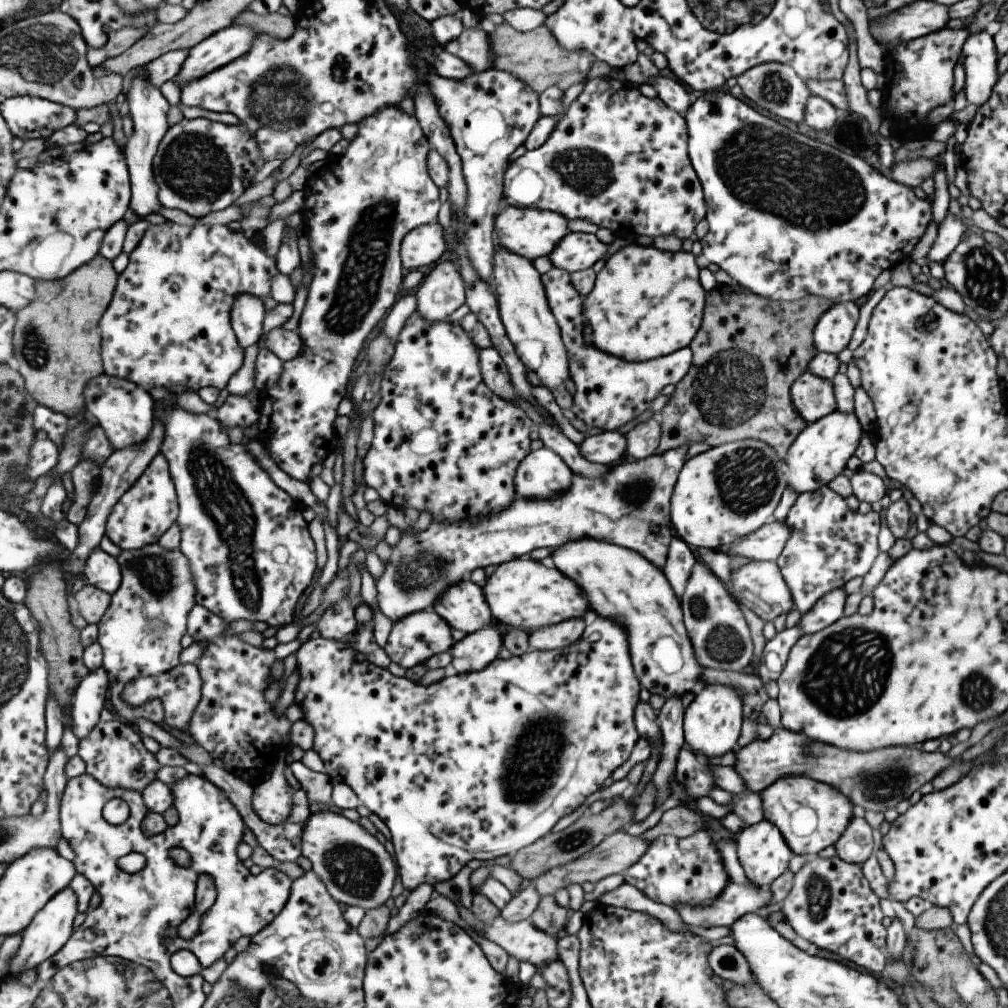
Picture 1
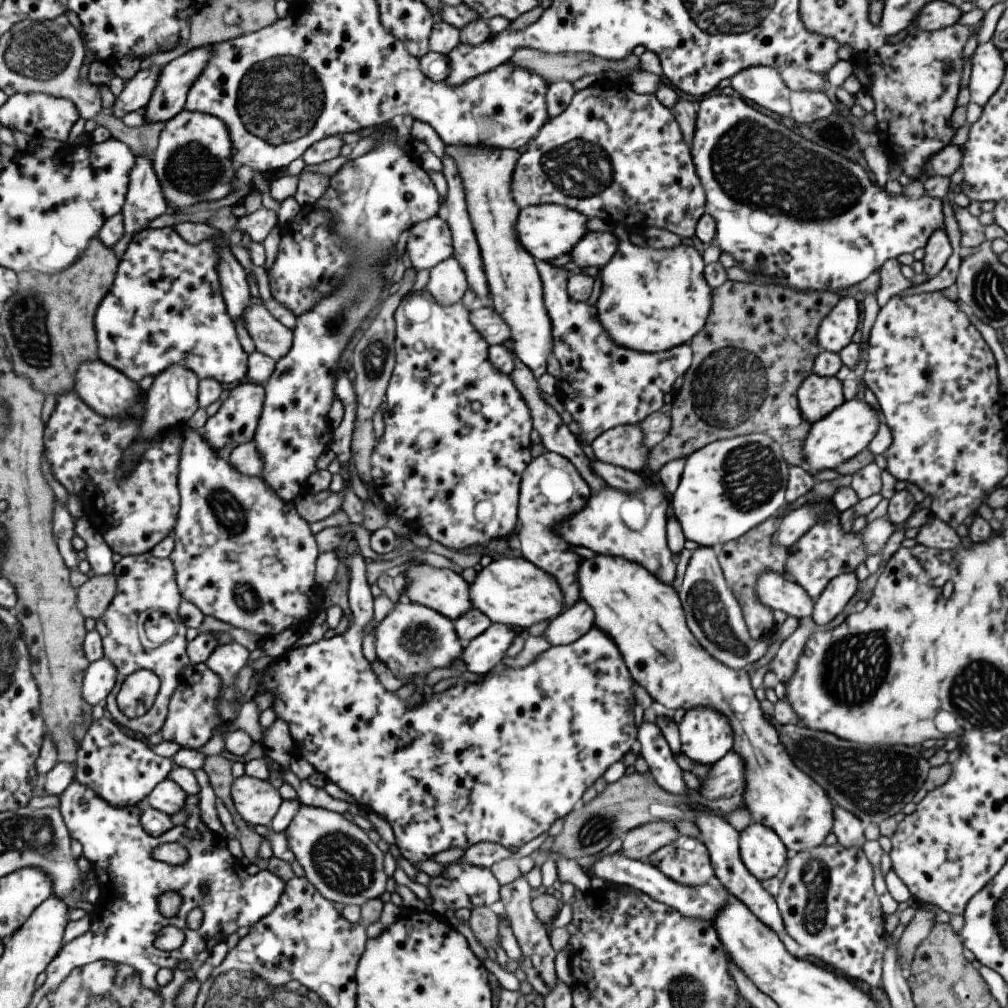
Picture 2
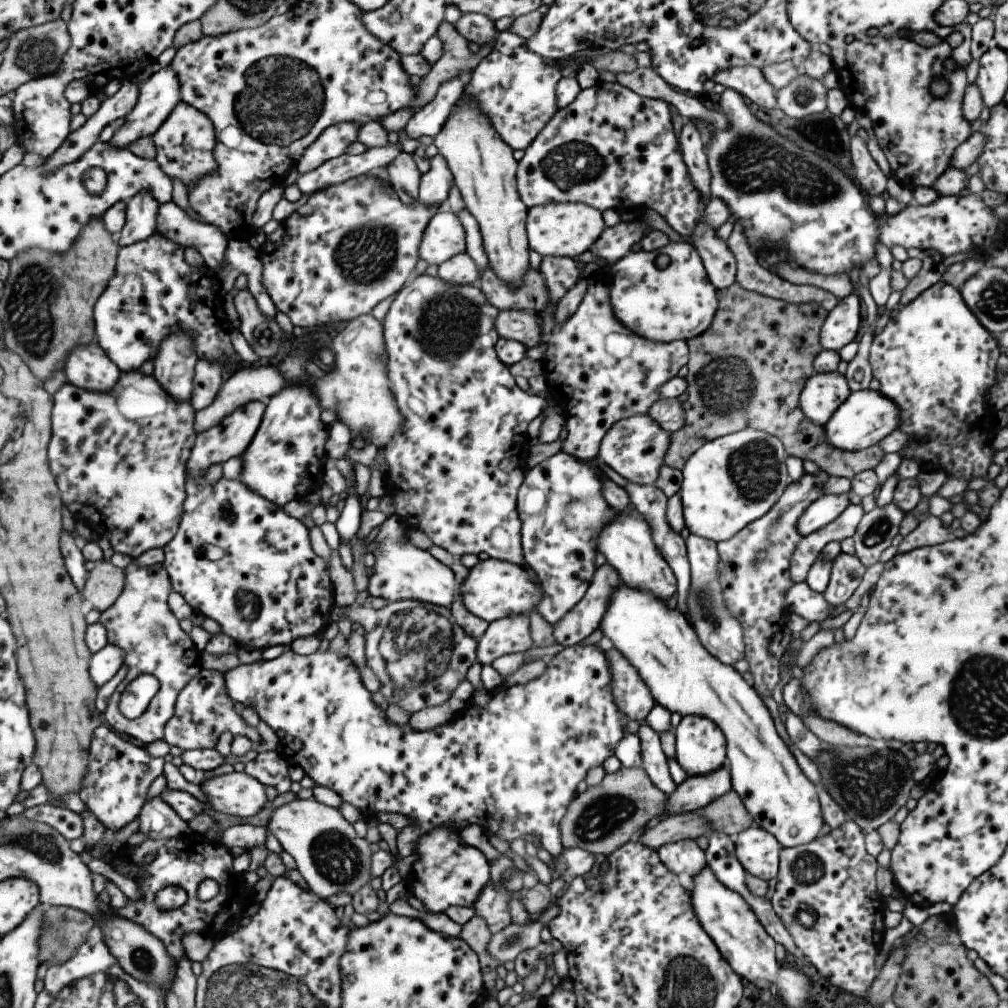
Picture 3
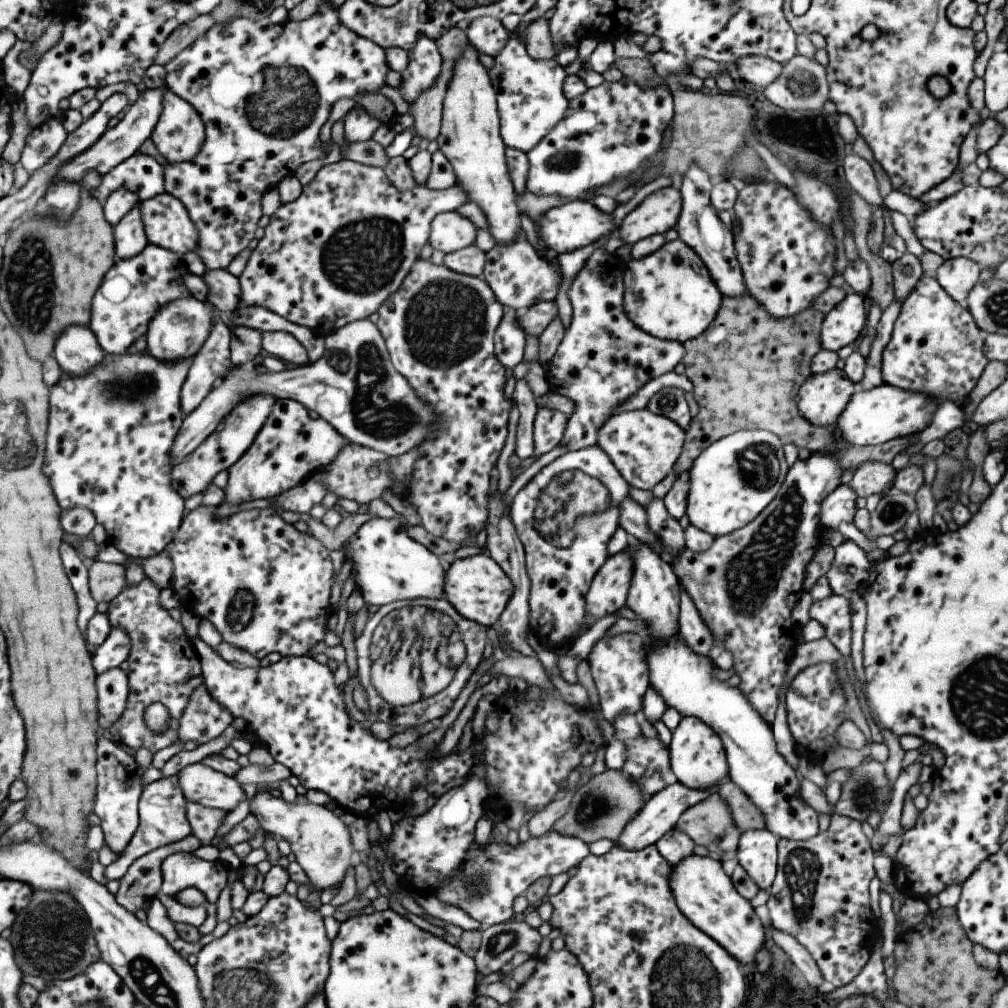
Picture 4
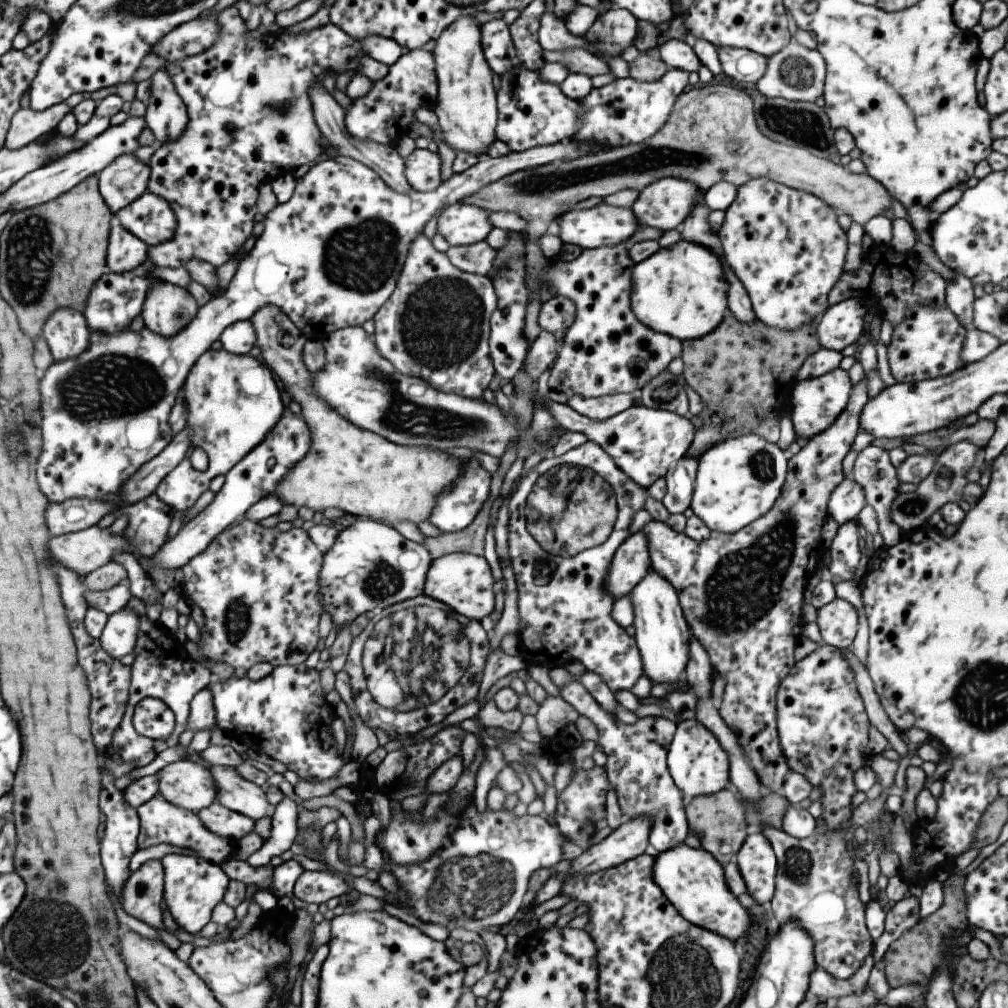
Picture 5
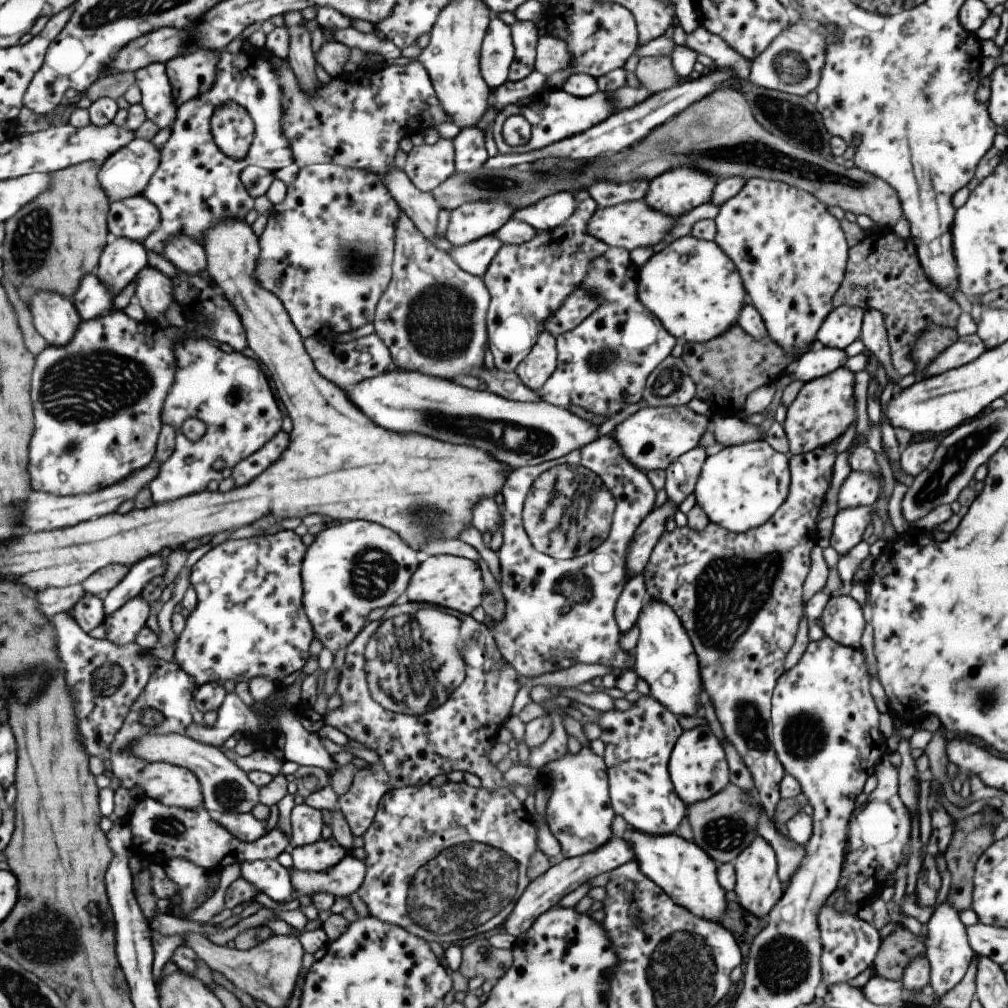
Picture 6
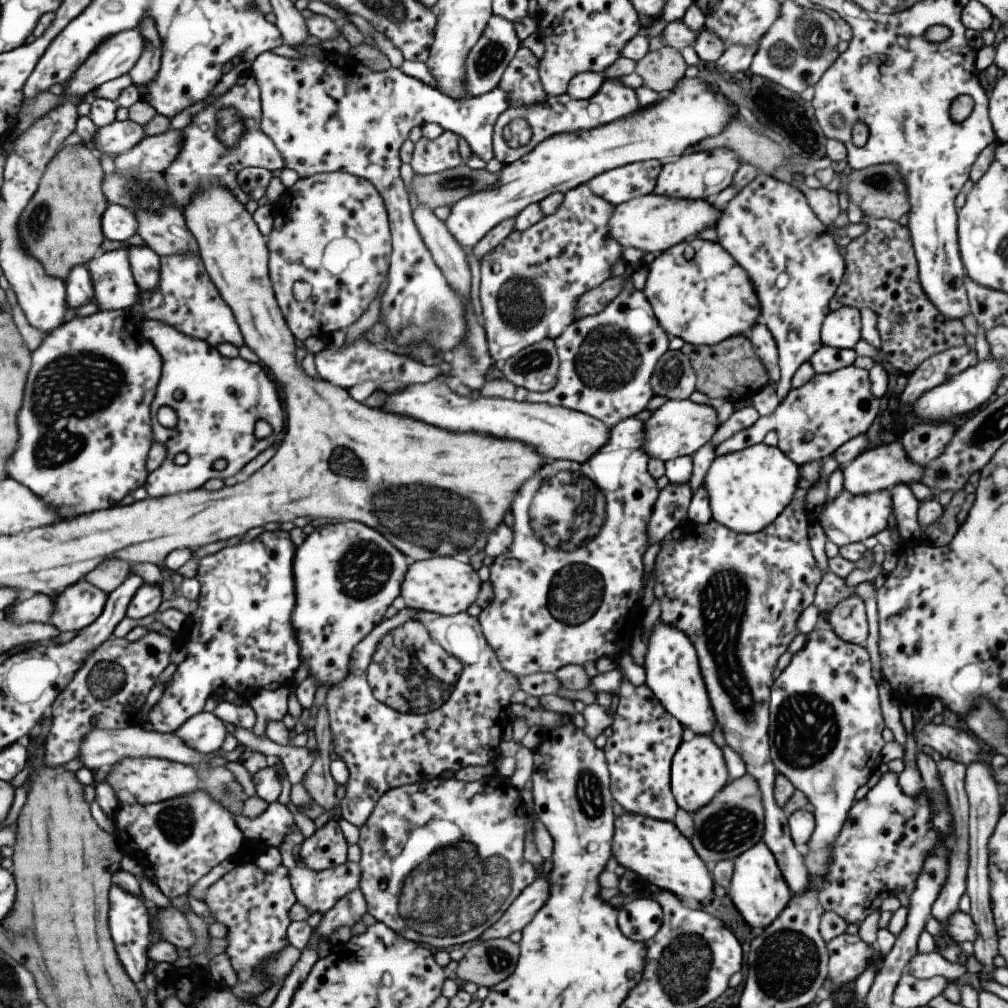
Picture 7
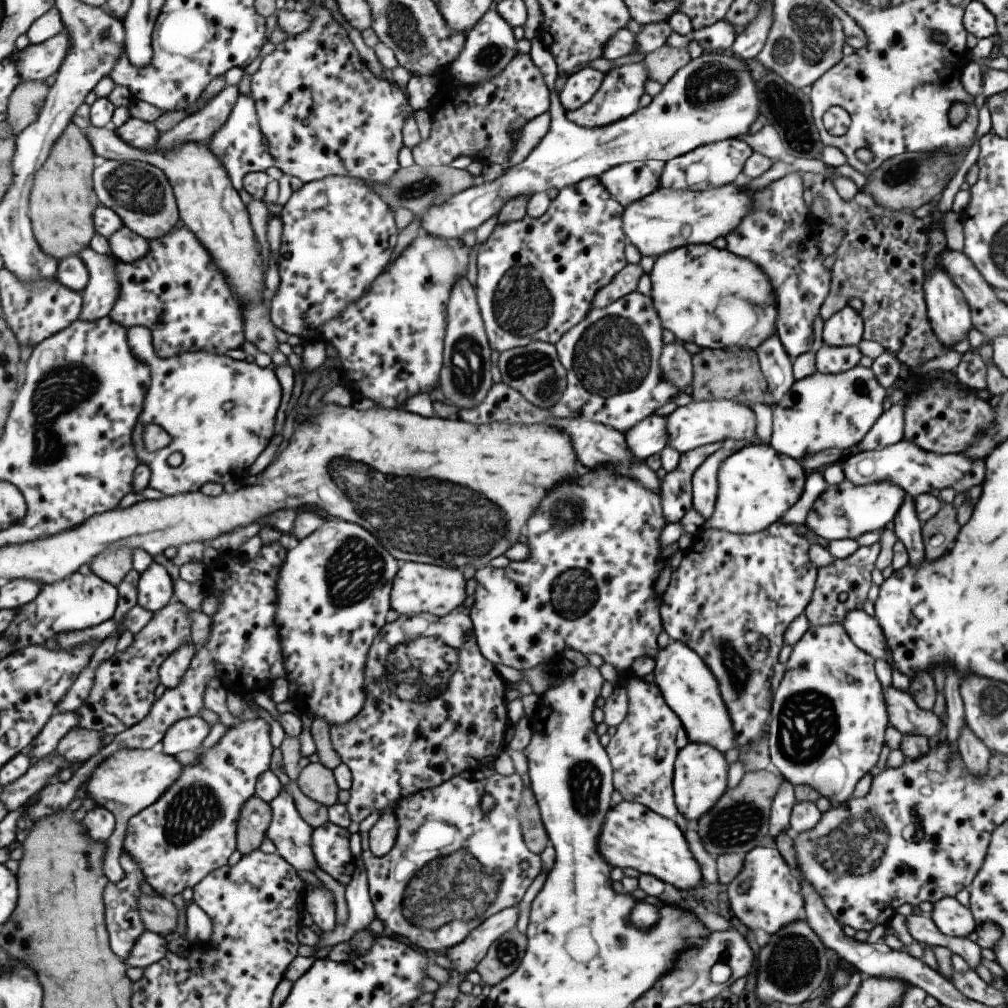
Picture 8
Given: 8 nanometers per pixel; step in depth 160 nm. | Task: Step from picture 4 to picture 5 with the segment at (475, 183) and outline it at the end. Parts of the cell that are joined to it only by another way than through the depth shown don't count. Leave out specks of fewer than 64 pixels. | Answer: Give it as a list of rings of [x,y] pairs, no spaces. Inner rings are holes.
[[[473,15],[457,16],[439,33],[430,53],[434,58],[438,84],[433,111],[441,128],[443,140],[453,152],[464,150],[482,158],[495,140],[497,113],[496,92],[491,85],[493,76],[482,53],[480,28],[481,25]]]

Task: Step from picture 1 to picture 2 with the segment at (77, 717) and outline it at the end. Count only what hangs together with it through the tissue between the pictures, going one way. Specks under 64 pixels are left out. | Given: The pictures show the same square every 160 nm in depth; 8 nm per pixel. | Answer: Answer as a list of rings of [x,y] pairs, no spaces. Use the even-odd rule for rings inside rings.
[[[103,656],[101,660],[92,662],[84,678],[85,700],[93,706],[103,704],[115,684],[116,674],[117,671],[108,658]]]

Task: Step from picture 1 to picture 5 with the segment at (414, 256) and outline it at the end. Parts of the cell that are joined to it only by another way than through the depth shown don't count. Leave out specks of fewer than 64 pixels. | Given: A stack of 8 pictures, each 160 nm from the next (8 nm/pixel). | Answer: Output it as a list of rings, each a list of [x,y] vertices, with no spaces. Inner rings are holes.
[[[465,203],[450,204],[438,217],[436,231],[451,246],[483,241],[493,228],[488,212]]]

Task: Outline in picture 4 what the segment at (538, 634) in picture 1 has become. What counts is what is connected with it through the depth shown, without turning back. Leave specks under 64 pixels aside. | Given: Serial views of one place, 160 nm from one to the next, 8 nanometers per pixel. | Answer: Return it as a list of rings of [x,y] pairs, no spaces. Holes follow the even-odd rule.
[[[623,550],[608,556],[599,567],[586,592],[586,628],[598,618],[615,613],[625,606],[632,570],[632,556]]]

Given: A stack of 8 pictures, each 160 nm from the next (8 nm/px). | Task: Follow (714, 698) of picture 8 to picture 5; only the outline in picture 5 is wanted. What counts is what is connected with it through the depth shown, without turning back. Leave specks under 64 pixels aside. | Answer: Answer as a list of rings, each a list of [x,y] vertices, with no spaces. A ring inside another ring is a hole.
[[[649,570],[630,590],[633,605],[633,640],[641,659],[642,674],[651,684],[673,684],[679,681],[688,659],[690,630],[682,615],[676,592],[657,573]]]

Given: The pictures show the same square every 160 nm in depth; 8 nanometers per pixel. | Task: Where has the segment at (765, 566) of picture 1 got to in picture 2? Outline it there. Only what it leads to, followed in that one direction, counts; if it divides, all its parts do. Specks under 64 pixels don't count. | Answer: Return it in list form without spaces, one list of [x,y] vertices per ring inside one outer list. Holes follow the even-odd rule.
[[[765,571],[756,580],[754,591],[761,604],[775,611],[781,611],[786,616],[794,616],[797,619],[809,617],[812,613],[813,603],[810,596],[795,581],[785,580],[782,575]]]

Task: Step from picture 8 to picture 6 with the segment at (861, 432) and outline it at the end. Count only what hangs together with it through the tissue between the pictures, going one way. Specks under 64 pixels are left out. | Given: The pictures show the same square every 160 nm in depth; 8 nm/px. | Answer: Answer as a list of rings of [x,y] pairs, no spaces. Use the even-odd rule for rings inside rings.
[[[846,367],[803,383],[793,402],[786,408],[782,429],[788,442],[787,456],[795,456],[812,451],[814,448],[834,444],[854,421],[854,372]],[[719,415],[713,418],[710,428],[715,442],[723,447],[759,441],[762,438],[759,425],[743,422],[735,416]]]

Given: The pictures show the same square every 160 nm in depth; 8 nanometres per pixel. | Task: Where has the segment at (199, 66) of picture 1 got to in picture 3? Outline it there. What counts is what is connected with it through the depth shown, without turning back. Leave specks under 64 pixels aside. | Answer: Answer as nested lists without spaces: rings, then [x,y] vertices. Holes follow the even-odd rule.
[[[172,66],[154,72],[153,76],[138,83],[138,95],[133,108],[124,116],[123,124],[112,134],[108,143],[114,149],[127,149],[134,140],[151,136],[164,124],[173,107],[180,101],[179,83]]]

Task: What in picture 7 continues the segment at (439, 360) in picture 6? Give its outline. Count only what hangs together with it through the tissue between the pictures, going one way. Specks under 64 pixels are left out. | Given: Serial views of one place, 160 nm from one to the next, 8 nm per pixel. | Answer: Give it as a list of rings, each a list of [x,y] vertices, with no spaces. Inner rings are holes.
[[[269,51],[262,52],[259,56],[256,56],[251,64],[248,65],[249,72],[252,72],[254,79],[256,80],[258,91],[260,94],[260,129],[272,140],[274,147],[277,149],[277,152],[282,158],[283,166],[282,168],[289,168],[289,170],[295,170],[298,174],[298,178],[301,177],[310,177],[314,174],[319,173],[328,173],[331,171],[341,171],[349,173],[350,175],[355,175],[356,177],[361,177],[362,179],[368,180],[379,193],[379,196],[382,198],[387,218],[388,218],[388,227],[390,230],[390,245],[391,245],[391,256],[388,264],[387,271],[387,287],[385,288],[384,293],[380,298],[380,315],[379,319],[382,320],[382,323],[386,326],[386,331],[390,332],[390,337],[392,341],[398,347],[408,347],[413,343],[425,343],[431,348],[434,348],[434,351],[439,351],[442,356],[446,358],[448,352],[456,347],[456,344],[464,337],[465,334],[465,320],[464,320],[464,299],[459,295],[454,293],[454,290],[447,284],[446,278],[441,274],[440,268],[433,262],[431,255],[417,229],[415,228],[412,211],[409,209],[409,198],[407,197],[407,191],[403,186],[403,181],[399,177],[399,165],[401,161],[399,160],[398,150],[403,141],[407,138],[407,132],[413,128],[413,126],[423,126],[427,122],[435,122],[438,124],[443,131],[449,131],[455,133],[458,137],[465,140],[469,145],[473,155],[476,155],[479,160],[482,160],[484,163],[489,162],[492,155],[492,128],[493,123],[497,116],[499,116],[508,106],[508,97],[505,92],[503,92],[499,87],[495,87],[493,90],[490,90],[488,93],[482,94],[481,96],[476,97],[463,97],[461,99],[453,99],[446,94],[443,94],[437,88],[431,88],[415,78],[409,77],[403,74],[399,69],[394,69],[389,67],[387,70],[381,72],[375,72],[369,70],[366,66],[363,66],[360,62],[351,60],[347,66],[337,65],[330,61],[329,56],[335,56],[335,54],[329,54],[328,51],[320,51],[315,56],[306,56],[303,55],[299,59],[287,58],[285,56],[278,56],[271,54]]]

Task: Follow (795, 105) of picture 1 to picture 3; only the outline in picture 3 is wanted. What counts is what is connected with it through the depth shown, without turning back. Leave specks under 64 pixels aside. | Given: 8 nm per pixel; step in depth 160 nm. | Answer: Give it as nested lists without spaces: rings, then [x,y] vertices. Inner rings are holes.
[[[741,65],[717,71],[710,76],[714,83],[719,83],[724,88],[738,92],[743,100],[751,100],[759,108],[776,108],[775,89],[763,78],[763,73],[757,67]]]

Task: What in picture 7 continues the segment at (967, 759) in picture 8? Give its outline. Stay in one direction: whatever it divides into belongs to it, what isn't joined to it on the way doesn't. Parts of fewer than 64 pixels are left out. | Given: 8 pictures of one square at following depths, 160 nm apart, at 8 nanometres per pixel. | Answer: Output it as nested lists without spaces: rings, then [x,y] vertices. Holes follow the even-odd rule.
[[[975,759],[964,766],[964,791],[968,798],[968,849],[966,850],[967,868],[964,893],[970,900],[968,915],[976,928],[972,953],[977,962],[981,964],[980,973],[977,974],[992,979],[992,970],[995,967],[991,960],[998,954],[998,938],[989,904],[988,840],[1002,812],[1000,794],[992,775],[992,768],[983,759]]]

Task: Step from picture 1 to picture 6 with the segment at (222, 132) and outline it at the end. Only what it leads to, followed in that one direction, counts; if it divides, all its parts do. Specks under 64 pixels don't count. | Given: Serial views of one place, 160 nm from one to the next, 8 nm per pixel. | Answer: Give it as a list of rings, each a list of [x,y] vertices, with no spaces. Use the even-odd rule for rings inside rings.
[[[151,63],[132,72],[134,82],[140,92],[140,103],[147,119],[152,120],[158,128],[170,127],[176,118],[176,108],[172,103],[171,87],[165,74],[163,63]]]

